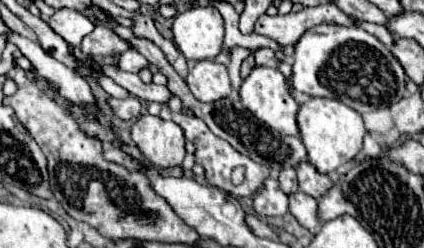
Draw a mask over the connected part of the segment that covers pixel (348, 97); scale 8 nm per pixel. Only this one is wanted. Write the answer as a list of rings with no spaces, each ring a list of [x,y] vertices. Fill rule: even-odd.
[[[320,24],[296,42],[292,88],[308,96],[336,98],[362,114],[400,100],[406,92],[406,72],[396,56],[366,30],[358,26]]]

